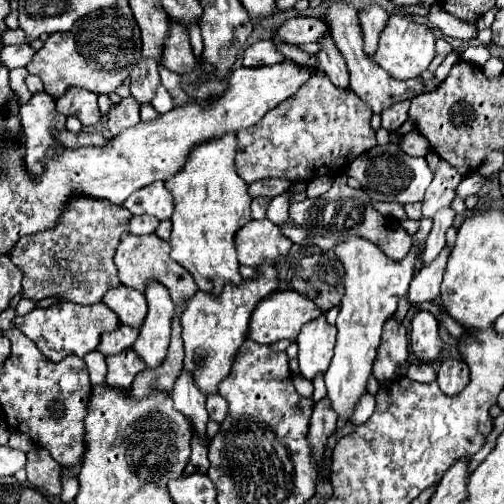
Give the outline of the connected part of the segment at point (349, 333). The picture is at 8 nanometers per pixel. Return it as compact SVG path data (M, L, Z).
M360 236L338 240L334 254L344 266L344 296L340 302L340 314L336 318L338 340L332 364L326 370L326 388L336 414L348 420L356 402L366 392L366 382L372 374L372 362L378 352L382 326L396 312L398 300L408 292L414 258L410 254L404 262L396 262L388 258L376 244Z

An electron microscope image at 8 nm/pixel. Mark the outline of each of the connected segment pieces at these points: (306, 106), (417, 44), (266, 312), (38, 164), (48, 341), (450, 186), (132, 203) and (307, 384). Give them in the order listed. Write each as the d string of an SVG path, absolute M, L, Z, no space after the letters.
M318 72L294 96L268 110L258 124L238 130L236 172L248 184L264 178L284 178L288 182L312 182L318 176L336 178L338 174L346 172L348 164L354 158L376 146L376 132L370 128L370 118L372 112L368 110L366 102L362 102L352 90L342 90L334 86L324 72Z
M392 14L380 34L374 62L382 66L390 76L398 80L408 80L420 76L434 58L434 34L426 24L418 24L402 14Z
M278 290L264 298L252 312L248 338L258 344L274 344L282 338L294 340L300 328L320 314L322 310L316 310L302 294Z
M40 92L20 106L20 122L26 142L26 164L30 174L36 176L44 170L42 162L48 146L58 144L52 130L62 130L66 126L66 118L54 108L54 98L46 92Z
M60 302L50 308L34 308L24 316L16 316L14 326L24 336L28 336L46 358L50 358L52 362L58 362L70 354L86 356L88 352L94 352L96 346L100 344L100 334L114 330L118 326L118 318L102 302L96 302L90 306L76 304L76 302Z
M440 160L438 168L434 172L434 180L428 186L426 196L422 200L424 218L432 218L440 208L450 206L460 180L462 180L462 176L458 174L458 170L452 168L448 162Z
M152 182L144 190L136 190L124 202L124 208L132 214L150 214L158 220L166 220L172 214L172 196L162 182Z
M296 374L296 376L294 376L294 386L296 386L298 394L300 394L300 396L304 396L304 398L310 398L310 396L312 396L312 392L314 392L312 382L310 382L310 380L306 380L302 374Z

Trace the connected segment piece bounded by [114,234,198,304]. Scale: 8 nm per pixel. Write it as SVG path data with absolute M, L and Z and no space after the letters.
M124 234L120 238L118 248L116 248L114 262L118 266L118 278L120 278L120 282L124 286L130 286L134 290L144 292L148 280L158 280L170 290L170 296L172 296L174 304L190 300L196 294L196 290L198 290L192 274L188 274L188 270L184 270L180 264L176 264L170 258L170 244L166 240L162 240L162 238L158 238L156 234L148 234L148 236Z

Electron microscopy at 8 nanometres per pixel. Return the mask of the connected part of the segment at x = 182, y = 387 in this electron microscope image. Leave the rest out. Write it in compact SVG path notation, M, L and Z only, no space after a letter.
M184 368L174 384L172 398L174 398L176 410L180 410L184 416L192 420L194 434L200 434L200 438L206 438L206 422L208 422L208 412L204 406L206 396L200 394L192 374L188 374Z

